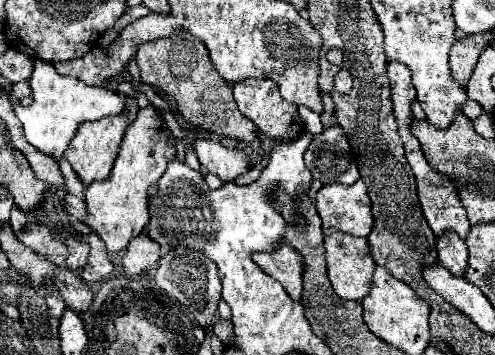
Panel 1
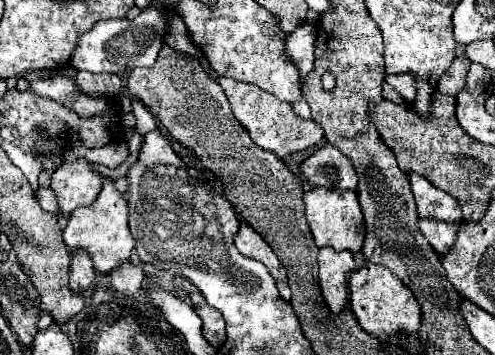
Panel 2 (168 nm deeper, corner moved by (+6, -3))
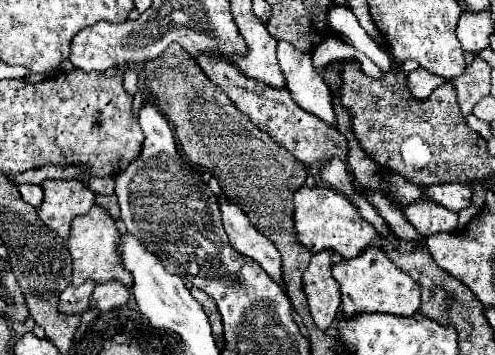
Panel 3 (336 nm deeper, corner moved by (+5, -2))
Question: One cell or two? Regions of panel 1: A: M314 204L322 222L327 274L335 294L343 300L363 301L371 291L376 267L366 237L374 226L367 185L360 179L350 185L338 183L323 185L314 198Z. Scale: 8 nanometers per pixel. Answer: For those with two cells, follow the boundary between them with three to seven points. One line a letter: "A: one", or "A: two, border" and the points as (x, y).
A: two, border (324, 236), (332, 231), (340, 230), (350, 235), (365, 237)

